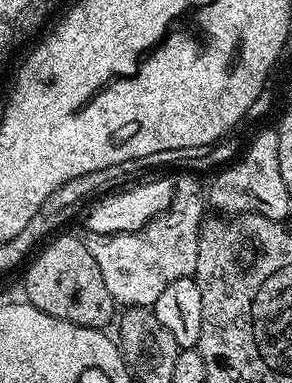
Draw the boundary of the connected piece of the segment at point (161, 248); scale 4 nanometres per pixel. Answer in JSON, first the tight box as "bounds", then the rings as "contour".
{"bounds":[91,174,206,308],"contour":[[[181,174],[175,180],[172,203],[140,231],[105,235],[91,244],[94,261],[102,269],[102,281],[106,281],[116,304],[151,308],[166,285],[195,276],[200,229],[206,218],[206,187],[196,179],[195,174]]]}

